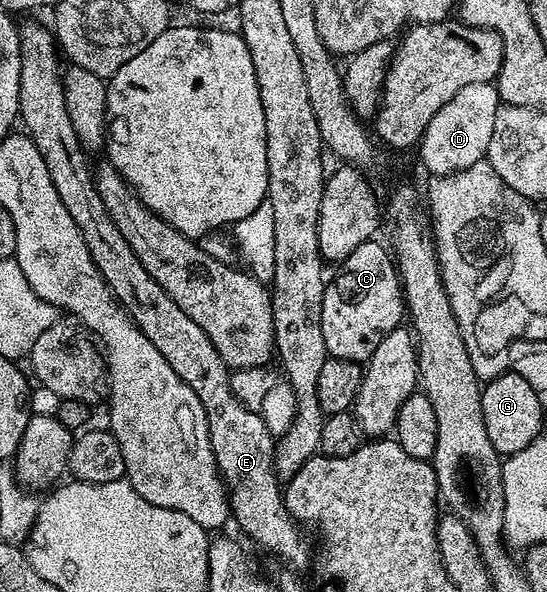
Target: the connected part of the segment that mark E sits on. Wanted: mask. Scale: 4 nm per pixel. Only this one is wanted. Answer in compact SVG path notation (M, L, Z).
M29 23L26 27L22 26L20 32L20 122L25 122L24 130L47 164L51 181L55 181L55 193L59 193L59 201L67 205L71 221L75 221L83 233L83 241L105 278L105 284L113 292L113 298L137 324L147 341L163 353L167 365L171 365L182 381L195 389L195 397L199 397L207 413L211 449L215 453L221 480L229 492L232 522L237 522L263 550L278 555L285 562L282 564L293 569L302 569L308 563L310 566L309 543L301 533L300 524L285 507L283 487L274 469L275 437L267 429L260 411L243 406L239 397L235 397L229 387L230 368L225 366L223 357L215 353L211 337L207 337L207 333L203 333L203 329L199 329L199 325L195 325L195 321L191 321L191 317L187 317L187 313L183 313L183 309L167 297L151 273L147 273L147 269L137 262L131 245L123 241L123 233L115 229L115 221L111 221L97 192L91 163L89 167L85 160L88 159L87 152L79 145L79 137L75 137L75 129L67 113L63 93L63 59L52 30L48 26Z

